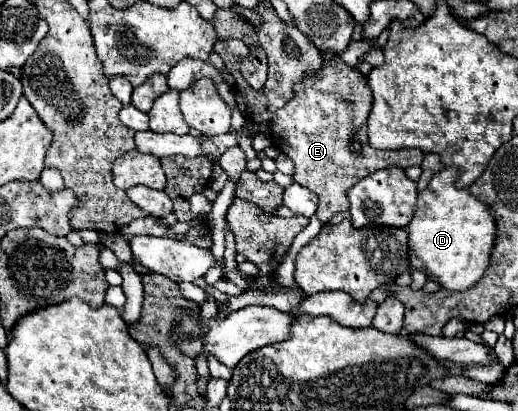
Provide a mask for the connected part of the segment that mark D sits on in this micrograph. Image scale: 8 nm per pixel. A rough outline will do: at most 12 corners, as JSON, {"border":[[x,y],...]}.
{"border":[[432,176],[406,232],[410,266],[450,292],[488,268],[496,224]]}

